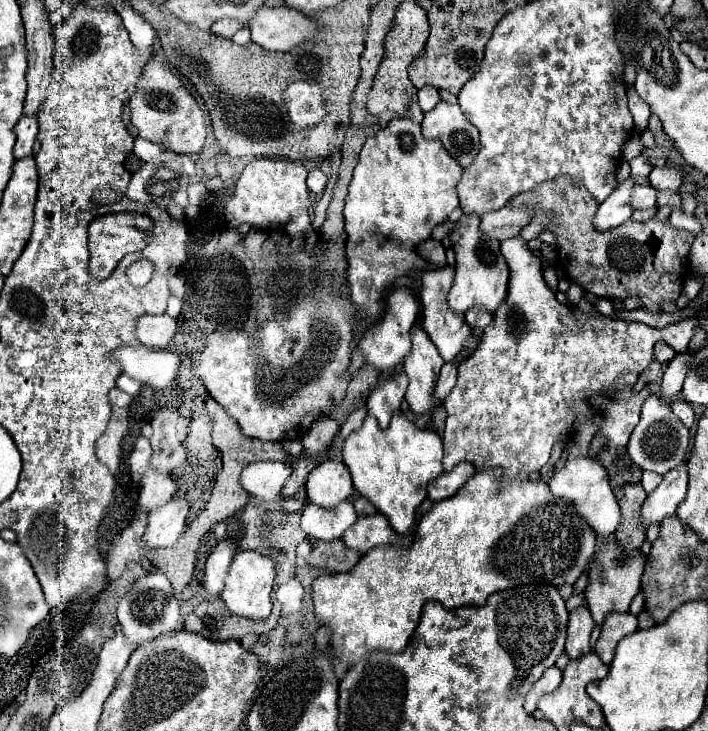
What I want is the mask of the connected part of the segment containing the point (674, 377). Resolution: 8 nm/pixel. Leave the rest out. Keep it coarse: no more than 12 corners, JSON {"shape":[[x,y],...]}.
{"shape":[[692,352],[676,354],[662,376],[660,396],[672,402],[680,394]]}

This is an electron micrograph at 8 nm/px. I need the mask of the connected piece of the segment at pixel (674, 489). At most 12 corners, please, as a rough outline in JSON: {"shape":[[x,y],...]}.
{"shape":[[686,462],[646,496],[642,522],[660,524],[686,498]]}

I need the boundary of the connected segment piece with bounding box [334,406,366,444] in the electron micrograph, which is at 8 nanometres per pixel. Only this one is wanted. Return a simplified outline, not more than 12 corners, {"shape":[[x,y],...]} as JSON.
{"shape":[[364,406],[350,412],[346,422],[340,426],[334,444],[342,442],[352,430],[356,430],[364,416]]}

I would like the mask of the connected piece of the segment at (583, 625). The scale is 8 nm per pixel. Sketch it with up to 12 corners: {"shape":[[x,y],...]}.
{"shape":[[586,606],[570,612],[566,654],[590,652],[594,620]]}

